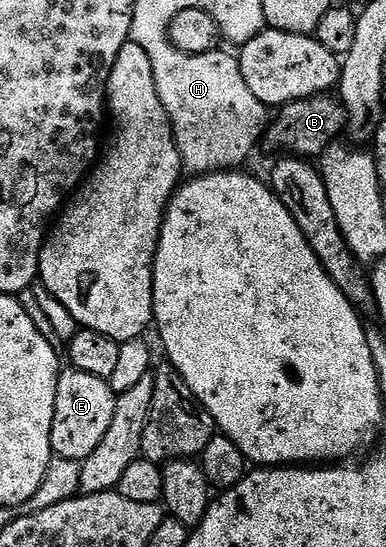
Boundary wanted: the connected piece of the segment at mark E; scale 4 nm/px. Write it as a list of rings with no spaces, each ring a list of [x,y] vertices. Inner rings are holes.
[[[72,368],[62,369],[59,376],[59,384],[55,392],[55,416],[51,424],[51,448],[54,455],[67,460],[84,462],[95,448],[103,441],[103,436],[107,436],[107,428],[111,428],[111,416],[115,416],[115,404],[117,395],[113,393],[108,381],[99,376],[91,376],[91,372],[79,372]]]

